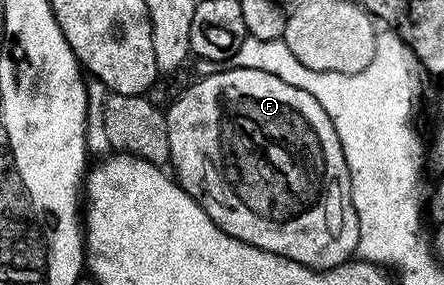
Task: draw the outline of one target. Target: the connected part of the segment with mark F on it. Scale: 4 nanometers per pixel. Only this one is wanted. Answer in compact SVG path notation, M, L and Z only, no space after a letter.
M226 67L223 73L214 73L211 77L206 77L203 81L198 81L195 85L190 85L174 101L171 109L165 110L166 122L170 128L170 159L173 176L176 178L182 190L228 235L248 243L252 247L260 247L269 253L280 255L284 259L292 259L309 269L335 269L346 264L355 256L358 240L360 239L360 227L352 207L350 198L350 172L346 167L344 153L340 147L340 139L334 130L334 124L320 103L308 95L300 87L292 87L292 83L284 83L274 73L269 73L263 69L235 69Z

